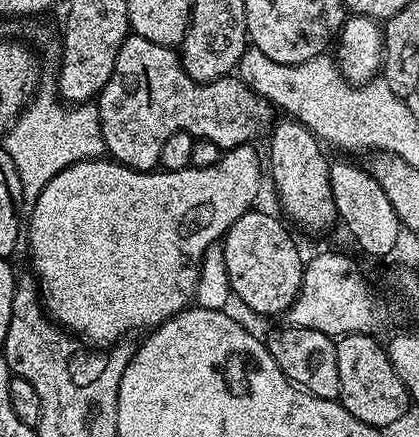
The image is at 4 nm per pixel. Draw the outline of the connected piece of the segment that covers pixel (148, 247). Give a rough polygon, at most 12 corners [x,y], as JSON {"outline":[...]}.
{"outline":[[260,158],[75,162],[26,218],[45,311],[116,344],[193,305]]}

